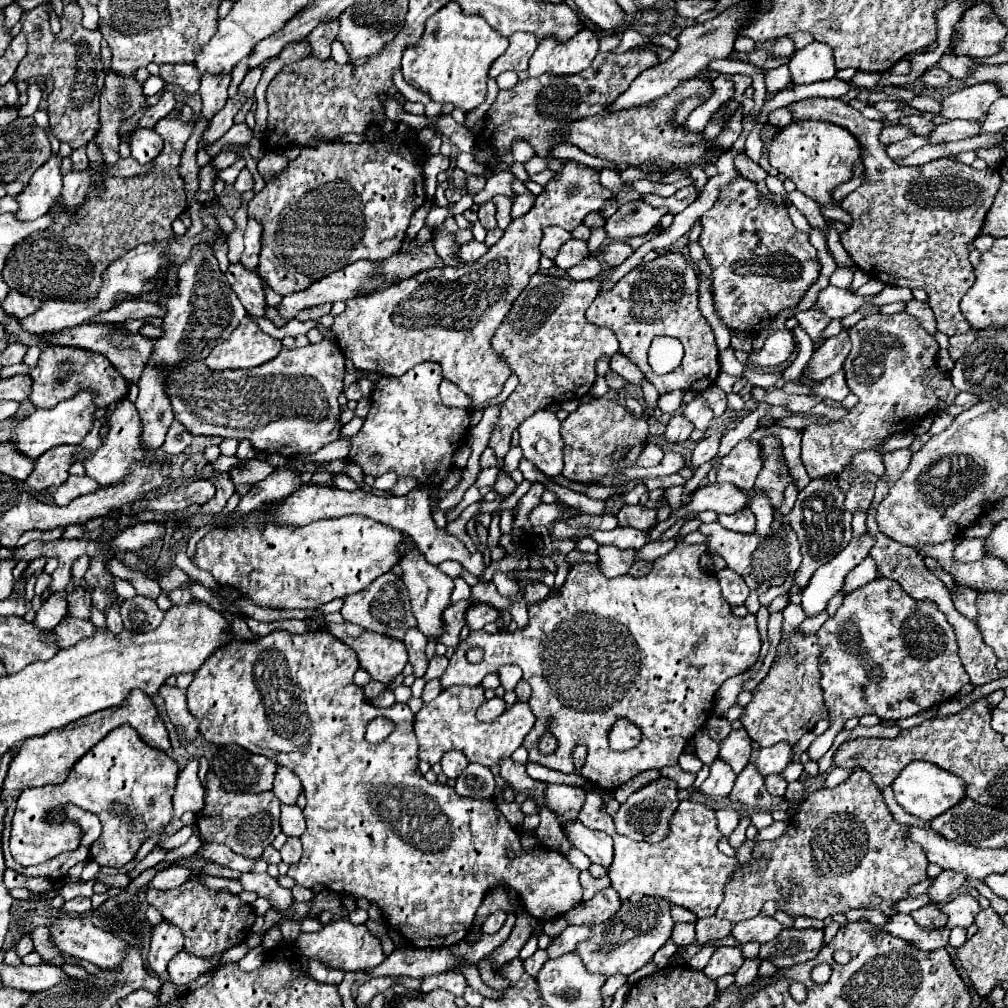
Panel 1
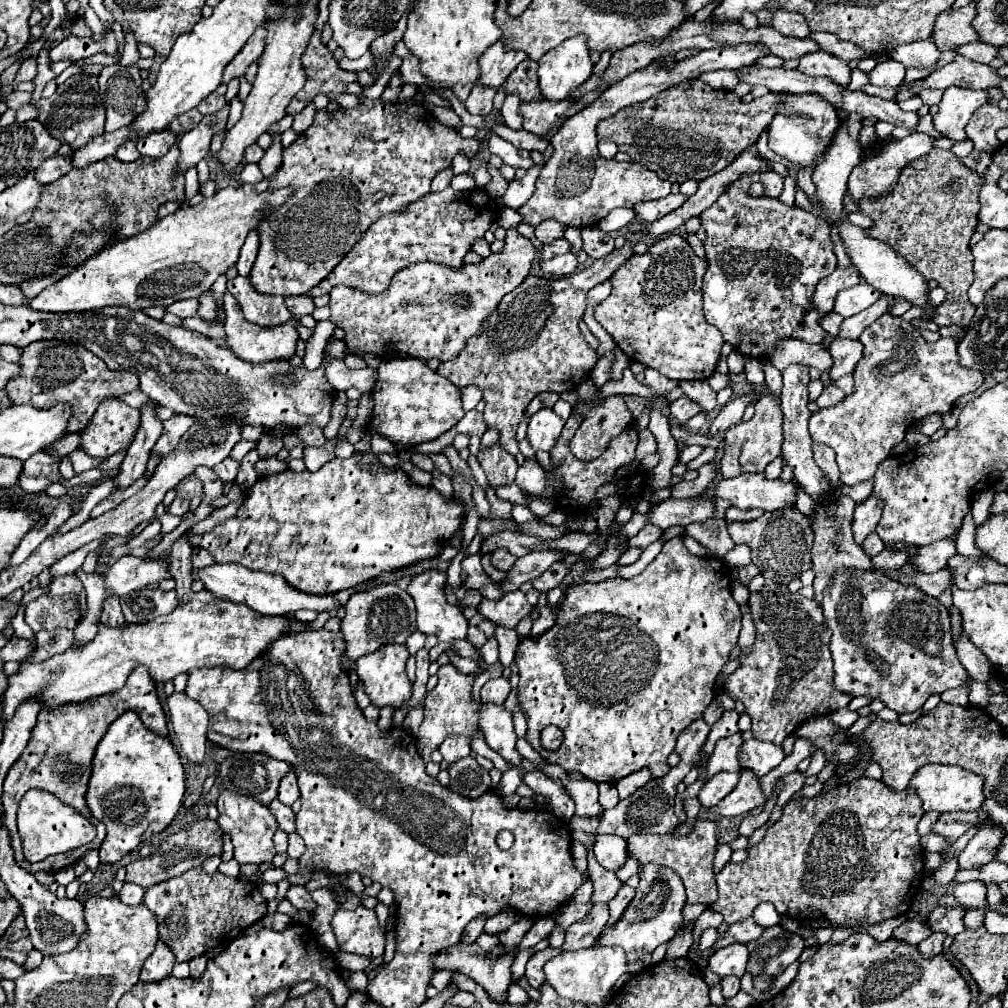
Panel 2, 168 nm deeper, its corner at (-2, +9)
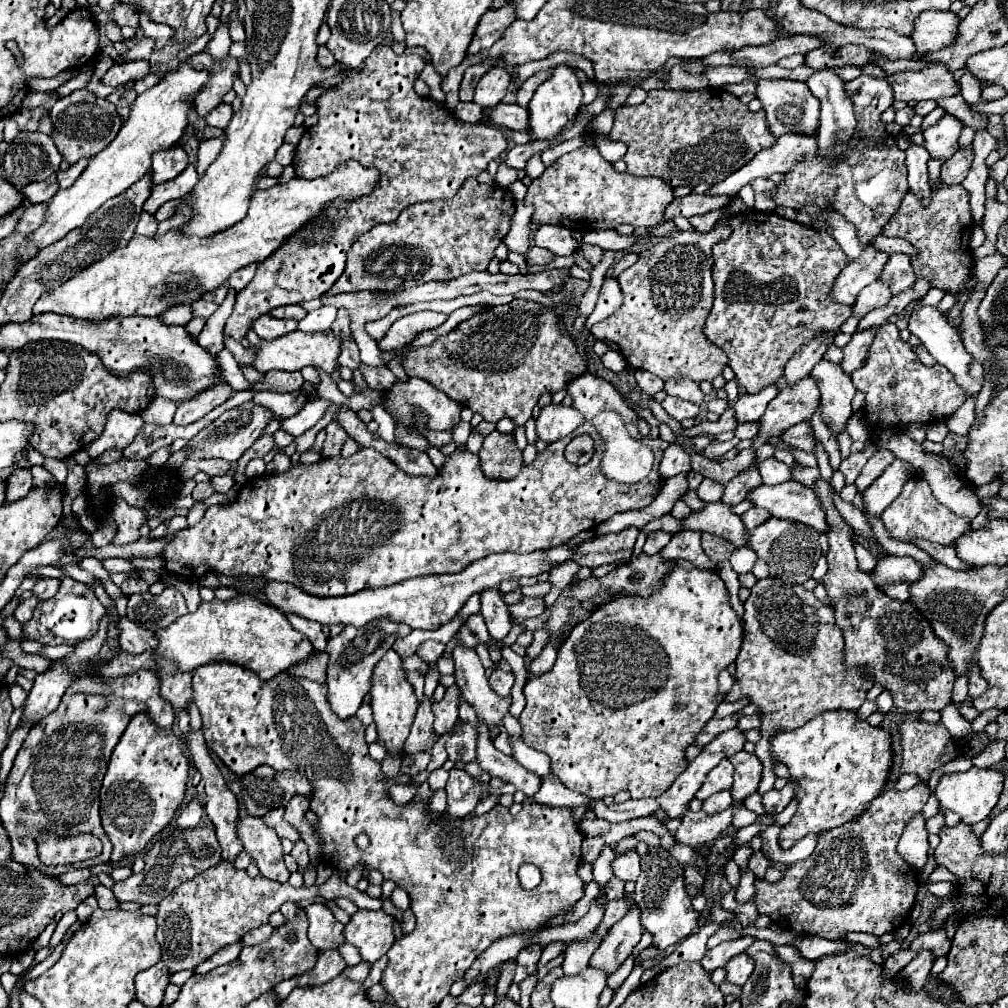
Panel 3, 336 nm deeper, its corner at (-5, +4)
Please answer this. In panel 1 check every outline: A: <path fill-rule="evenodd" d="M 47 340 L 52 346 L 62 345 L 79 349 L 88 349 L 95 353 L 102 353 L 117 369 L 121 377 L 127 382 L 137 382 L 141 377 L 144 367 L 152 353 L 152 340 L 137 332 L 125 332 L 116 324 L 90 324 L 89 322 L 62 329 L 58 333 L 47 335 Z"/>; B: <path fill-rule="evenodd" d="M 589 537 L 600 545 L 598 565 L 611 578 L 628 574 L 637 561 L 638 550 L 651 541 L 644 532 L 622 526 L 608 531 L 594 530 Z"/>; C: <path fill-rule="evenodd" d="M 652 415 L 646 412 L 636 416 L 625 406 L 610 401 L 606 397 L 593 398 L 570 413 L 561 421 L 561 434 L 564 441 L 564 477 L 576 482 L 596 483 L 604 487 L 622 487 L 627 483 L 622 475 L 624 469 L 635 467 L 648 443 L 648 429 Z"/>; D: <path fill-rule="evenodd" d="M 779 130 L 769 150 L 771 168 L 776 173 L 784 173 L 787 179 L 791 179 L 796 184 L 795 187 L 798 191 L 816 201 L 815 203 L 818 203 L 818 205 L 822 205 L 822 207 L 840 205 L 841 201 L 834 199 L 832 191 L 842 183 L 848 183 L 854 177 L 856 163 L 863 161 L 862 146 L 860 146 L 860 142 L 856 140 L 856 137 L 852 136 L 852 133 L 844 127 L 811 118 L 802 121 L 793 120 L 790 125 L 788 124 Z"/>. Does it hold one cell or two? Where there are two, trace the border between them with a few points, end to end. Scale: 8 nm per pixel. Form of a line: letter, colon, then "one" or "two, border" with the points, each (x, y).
A: one
B: two, border (600, 546), (613, 545), (621, 549), (630, 547), (637, 550)
C: one
D: one

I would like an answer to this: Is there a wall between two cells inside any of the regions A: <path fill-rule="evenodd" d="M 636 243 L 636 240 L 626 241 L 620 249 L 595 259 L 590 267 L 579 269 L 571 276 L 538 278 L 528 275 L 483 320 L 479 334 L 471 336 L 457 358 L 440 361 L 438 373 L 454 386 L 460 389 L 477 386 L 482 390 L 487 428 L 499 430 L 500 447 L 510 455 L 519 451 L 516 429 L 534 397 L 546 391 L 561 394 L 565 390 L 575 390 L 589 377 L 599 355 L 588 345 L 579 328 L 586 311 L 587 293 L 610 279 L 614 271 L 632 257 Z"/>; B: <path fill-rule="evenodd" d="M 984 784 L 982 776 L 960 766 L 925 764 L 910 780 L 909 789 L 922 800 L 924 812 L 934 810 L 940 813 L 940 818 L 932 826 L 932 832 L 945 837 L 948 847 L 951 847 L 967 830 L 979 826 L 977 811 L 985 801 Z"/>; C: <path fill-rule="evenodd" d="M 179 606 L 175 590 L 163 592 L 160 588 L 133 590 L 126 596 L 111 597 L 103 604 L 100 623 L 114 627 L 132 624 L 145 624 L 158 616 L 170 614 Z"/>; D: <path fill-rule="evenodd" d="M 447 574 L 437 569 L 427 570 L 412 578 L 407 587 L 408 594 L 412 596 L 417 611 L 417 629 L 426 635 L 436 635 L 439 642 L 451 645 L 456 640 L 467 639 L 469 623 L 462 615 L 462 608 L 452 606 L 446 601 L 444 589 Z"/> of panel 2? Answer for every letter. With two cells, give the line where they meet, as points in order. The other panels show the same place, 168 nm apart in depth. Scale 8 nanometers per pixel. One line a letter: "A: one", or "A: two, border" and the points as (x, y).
A: one
B: two, border (976, 811), (944, 811), (940, 813)
C: two, border (119, 597), (122, 615), (129, 622)
D: one

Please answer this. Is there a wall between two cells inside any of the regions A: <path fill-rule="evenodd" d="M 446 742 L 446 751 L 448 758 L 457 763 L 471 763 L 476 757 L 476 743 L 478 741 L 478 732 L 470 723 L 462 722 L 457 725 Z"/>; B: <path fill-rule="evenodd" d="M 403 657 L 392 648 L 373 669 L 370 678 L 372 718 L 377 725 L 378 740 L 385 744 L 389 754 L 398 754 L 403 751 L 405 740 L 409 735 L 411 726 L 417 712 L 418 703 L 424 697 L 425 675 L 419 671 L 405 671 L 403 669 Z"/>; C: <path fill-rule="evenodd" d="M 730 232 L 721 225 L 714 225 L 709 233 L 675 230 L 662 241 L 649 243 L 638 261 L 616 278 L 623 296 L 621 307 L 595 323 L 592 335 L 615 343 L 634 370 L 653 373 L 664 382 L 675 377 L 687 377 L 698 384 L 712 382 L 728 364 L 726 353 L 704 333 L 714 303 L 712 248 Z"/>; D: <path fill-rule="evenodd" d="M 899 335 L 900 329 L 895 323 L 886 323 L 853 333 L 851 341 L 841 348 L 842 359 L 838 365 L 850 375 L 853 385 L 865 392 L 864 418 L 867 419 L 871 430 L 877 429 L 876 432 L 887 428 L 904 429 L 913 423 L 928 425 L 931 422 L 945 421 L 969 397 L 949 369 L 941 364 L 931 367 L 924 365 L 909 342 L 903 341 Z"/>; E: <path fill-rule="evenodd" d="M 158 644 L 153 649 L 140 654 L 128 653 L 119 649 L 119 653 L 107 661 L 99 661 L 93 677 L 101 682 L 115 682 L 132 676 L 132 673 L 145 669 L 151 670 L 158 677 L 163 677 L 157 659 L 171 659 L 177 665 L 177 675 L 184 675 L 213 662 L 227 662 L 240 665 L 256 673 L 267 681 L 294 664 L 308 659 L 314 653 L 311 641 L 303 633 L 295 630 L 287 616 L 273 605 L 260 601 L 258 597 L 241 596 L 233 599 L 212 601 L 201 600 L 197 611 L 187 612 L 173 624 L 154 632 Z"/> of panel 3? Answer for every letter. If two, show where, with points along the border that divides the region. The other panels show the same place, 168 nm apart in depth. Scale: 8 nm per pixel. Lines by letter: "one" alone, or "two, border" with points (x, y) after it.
A: one
B: two, border (407, 671), (404, 674), (412, 685), (412, 690), (418, 702)
C: one
D: two, border (877, 327), (868, 346), (866, 360), (850, 376)
E: one

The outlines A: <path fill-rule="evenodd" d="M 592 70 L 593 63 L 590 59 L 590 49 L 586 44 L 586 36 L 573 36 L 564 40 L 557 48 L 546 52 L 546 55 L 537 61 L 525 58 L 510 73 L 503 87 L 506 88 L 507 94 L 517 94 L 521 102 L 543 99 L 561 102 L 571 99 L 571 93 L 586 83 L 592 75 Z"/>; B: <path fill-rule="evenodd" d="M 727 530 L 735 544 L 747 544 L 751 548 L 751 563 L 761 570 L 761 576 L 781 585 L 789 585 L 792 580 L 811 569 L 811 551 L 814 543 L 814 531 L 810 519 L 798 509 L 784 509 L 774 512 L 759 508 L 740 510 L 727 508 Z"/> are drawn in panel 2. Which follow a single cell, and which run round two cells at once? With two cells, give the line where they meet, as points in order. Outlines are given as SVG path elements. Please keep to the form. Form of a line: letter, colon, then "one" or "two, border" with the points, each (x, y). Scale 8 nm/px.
A: two, border (537, 61), (537, 88), (543, 98)
B: two, border (763, 511), (756, 519), (727, 522)

